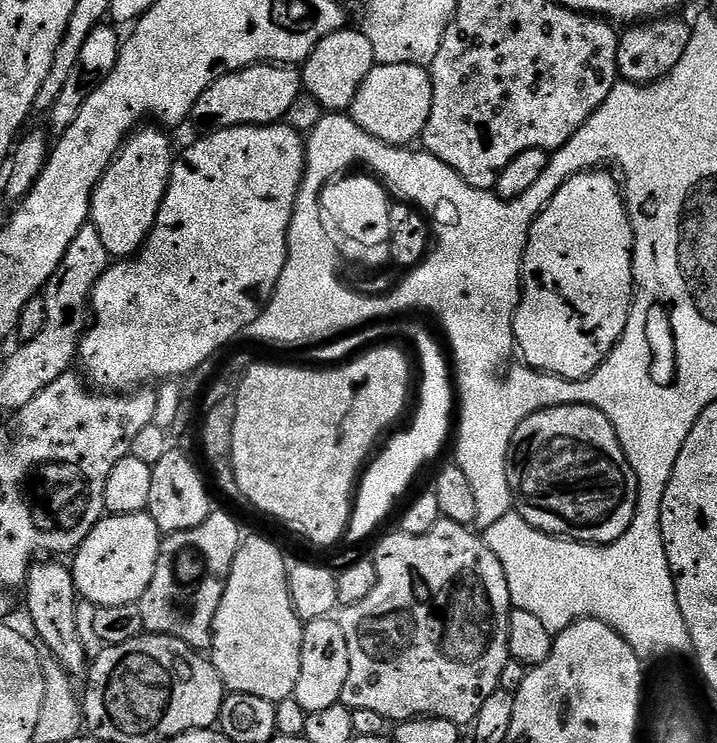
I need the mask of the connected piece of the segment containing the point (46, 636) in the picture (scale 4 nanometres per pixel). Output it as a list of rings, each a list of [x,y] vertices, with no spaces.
[[[44,558],[33,564],[28,571],[28,616],[32,619],[35,639],[48,647],[48,652],[72,676],[83,677],[90,667],[90,652],[84,649],[80,637],[80,612],[76,609],[78,593],[72,577],[72,569],[67,563],[56,558]]]

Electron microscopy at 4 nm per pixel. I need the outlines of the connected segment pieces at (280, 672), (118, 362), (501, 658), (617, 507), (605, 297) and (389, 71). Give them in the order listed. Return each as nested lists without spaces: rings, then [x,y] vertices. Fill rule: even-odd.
[[[256,536],[241,543],[224,586],[224,597],[212,623],[210,659],[228,692],[258,694],[258,698],[273,702],[293,699],[300,669],[304,624],[294,610],[288,593],[289,567],[289,561],[284,561],[283,554],[270,541]]]
[[[277,122],[274,124],[243,124],[237,128],[217,128],[209,131],[207,134],[204,134],[204,137],[202,137],[201,140],[194,141],[193,144],[181,154],[181,156],[179,153],[179,155],[175,157],[172,165],[172,177],[168,179],[168,193],[165,194],[162,206],[158,210],[158,218],[156,219],[155,226],[152,227],[152,233],[148,235],[148,240],[140,247],[140,251],[137,252],[135,256],[120,258],[115,262],[109,263],[107,270],[102,274],[102,278],[98,278],[98,282],[92,291],[90,312],[94,319],[91,321],[88,331],[84,333],[84,337],[80,340],[78,364],[79,366],[81,365],[84,367],[84,369],[82,369],[83,375],[87,377],[87,379],[91,381],[97,389],[103,390],[108,394],[123,394],[133,391],[133,389],[137,386],[148,386],[153,382],[164,382],[169,378],[181,378],[180,376],[188,376],[195,370],[195,368],[202,367],[203,364],[219,350],[219,348],[226,347],[227,344],[239,334],[239,332],[240,335],[247,333],[248,327],[252,325],[260,315],[262,315],[264,308],[267,306],[269,300],[271,300],[274,290],[278,286],[278,278],[286,266],[286,258],[288,257],[288,227],[292,221],[296,199],[300,193],[300,184],[304,180],[304,150],[306,147],[306,140],[303,135],[299,136],[294,129],[287,128],[286,125],[287,123]]]
[[[440,519],[426,534],[406,534],[393,531],[393,536],[388,536],[376,548],[375,562],[378,570],[378,582],[362,602],[347,605],[339,613],[338,619],[342,626],[342,634],[346,634],[346,646],[350,646],[350,674],[346,678],[346,686],[342,686],[340,703],[348,708],[358,710],[374,710],[382,714],[382,718],[389,722],[403,722],[417,718],[435,718],[448,720],[457,726],[468,726],[473,723],[482,710],[486,698],[494,694],[500,687],[502,670],[506,670],[508,655],[508,617],[514,611],[512,595],[506,582],[506,574],[502,570],[502,562],[494,558],[490,546],[486,546],[483,535],[477,534],[469,525],[459,524],[453,520]]]
[[[559,404],[557,408],[543,408],[526,417],[512,439],[510,460],[514,465],[511,477],[514,508],[530,526],[549,536],[601,546],[612,544],[626,534],[636,513],[638,482],[608,415],[595,406]]]
[[[589,170],[579,172],[574,178],[564,183],[555,194],[551,202],[540,212],[539,218],[532,224],[528,235],[527,248],[523,254],[521,302],[516,307],[515,320],[512,323],[512,332],[516,338],[516,348],[524,355],[529,369],[537,372],[549,372],[551,376],[562,377],[564,380],[584,380],[592,375],[604,363],[612,352],[613,346],[622,338],[632,313],[634,299],[634,281],[632,279],[632,224],[628,220],[628,206],[624,203],[621,185],[611,176],[608,170]]]
[[[377,64],[370,70],[366,82],[358,90],[350,109],[352,120],[374,138],[389,146],[408,146],[411,140],[419,141],[430,118],[432,105],[432,78],[427,67],[419,64]]]

